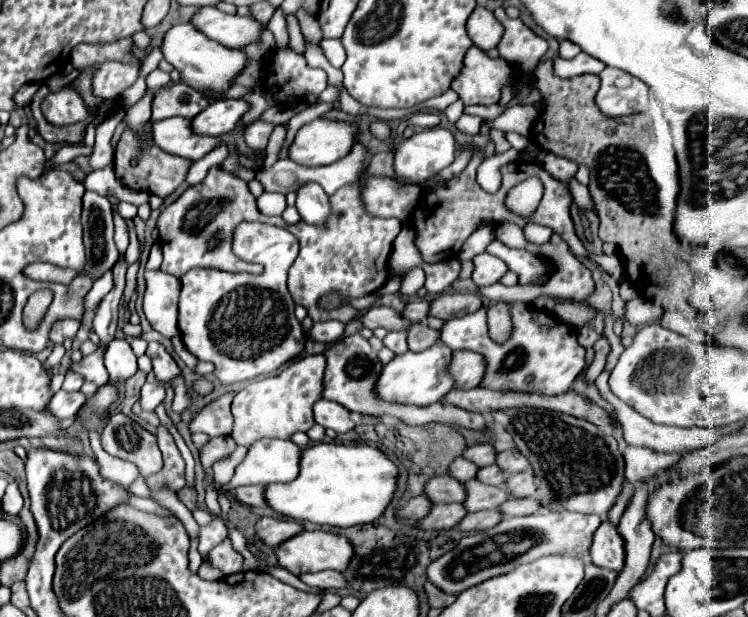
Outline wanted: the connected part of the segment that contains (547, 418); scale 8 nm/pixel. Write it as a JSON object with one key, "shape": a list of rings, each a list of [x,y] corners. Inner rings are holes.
{"shape":[[[544,408],[498,410],[498,412],[492,412],[492,418],[498,426],[502,426],[514,438],[516,448],[530,460],[530,466],[538,480],[538,500],[544,502],[548,510],[558,510],[558,512],[574,510],[584,514],[606,516],[608,510],[616,504],[624,482],[624,456],[616,438],[610,432],[586,420],[580,420],[562,412],[554,412],[554,410],[544,410]]]}

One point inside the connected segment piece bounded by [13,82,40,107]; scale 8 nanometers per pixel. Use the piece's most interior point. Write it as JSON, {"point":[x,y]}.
{"point":[25,94]}

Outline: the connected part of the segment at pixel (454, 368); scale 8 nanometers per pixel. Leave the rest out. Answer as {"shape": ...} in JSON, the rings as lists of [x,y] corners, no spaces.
{"shape":[[[456,350],[448,370],[456,380],[456,388],[476,388],[484,378],[484,358],[472,350]]]}

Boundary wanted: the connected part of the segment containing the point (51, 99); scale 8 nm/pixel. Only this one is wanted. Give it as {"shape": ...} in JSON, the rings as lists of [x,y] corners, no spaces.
{"shape":[[[62,88],[60,92],[50,92],[42,102],[42,114],[54,126],[68,126],[76,122],[84,122],[90,118],[90,112],[78,94],[76,88]]]}

